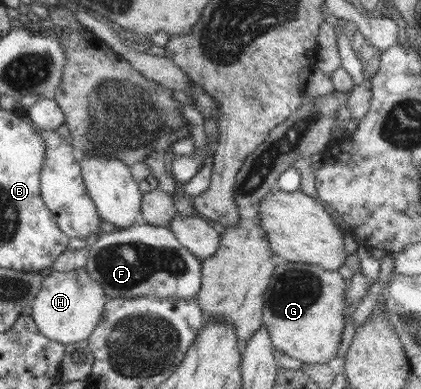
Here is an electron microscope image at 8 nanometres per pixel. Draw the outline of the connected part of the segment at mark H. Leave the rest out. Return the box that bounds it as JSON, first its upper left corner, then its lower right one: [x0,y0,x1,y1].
[31,268,107,344]

